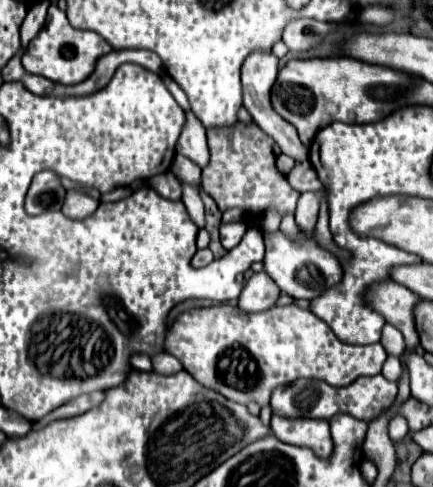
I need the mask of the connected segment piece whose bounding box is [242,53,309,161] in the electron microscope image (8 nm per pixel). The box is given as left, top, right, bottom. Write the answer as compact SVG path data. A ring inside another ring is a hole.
M252 53L252 57L248 57L248 61L244 61L244 69L242 69L244 105L246 105L248 113L252 115L254 123L280 145L282 153L294 157L296 161L304 161L308 158L308 147L304 147L300 143L298 131L292 129L292 125L276 113L276 109L272 107L272 101L270 101L270 93L272 93L272 85L276 83L276 75L278 75L278 59L272 53Z

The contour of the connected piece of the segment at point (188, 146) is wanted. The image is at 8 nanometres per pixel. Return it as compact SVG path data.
M186 113L186 127L178 139L176 151L188 159L192 159L196 165L206 167L210 161L208 145L206 145L206 129L196 121L196 115Z

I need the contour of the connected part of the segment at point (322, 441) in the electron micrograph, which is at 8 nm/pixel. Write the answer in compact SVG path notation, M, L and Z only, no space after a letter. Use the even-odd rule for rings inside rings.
M272 415L272 433L284 443L312 449L320 459L328 459L334 449L328 421L288 421Z

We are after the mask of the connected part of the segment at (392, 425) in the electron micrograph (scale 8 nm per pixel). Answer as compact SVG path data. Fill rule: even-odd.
M395 416L388 425L388 434L392 441L402 440L408 433L408 424L404 417Z

